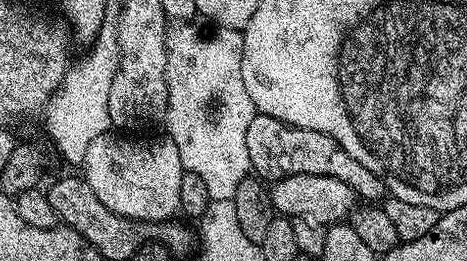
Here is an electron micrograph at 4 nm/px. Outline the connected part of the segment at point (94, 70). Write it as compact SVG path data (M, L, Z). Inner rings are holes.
M106 21L93 39L89 51L79 63L70 66L61 87L49 98L43 112L45 131L57 151L69 163L84 164L87 148L95 137L106 134L110 130L107 97L113 84L113 74L119 65L119 49L117 48L117 24Z

